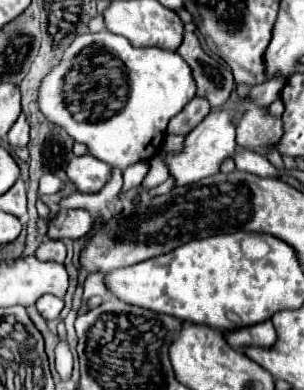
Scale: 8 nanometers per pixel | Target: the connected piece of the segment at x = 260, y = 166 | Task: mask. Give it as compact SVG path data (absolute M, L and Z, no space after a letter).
M241 150L233 156L237 170L251 172L257 176L281 176L281 170L277 170L265 156L251 152L251 150Z

